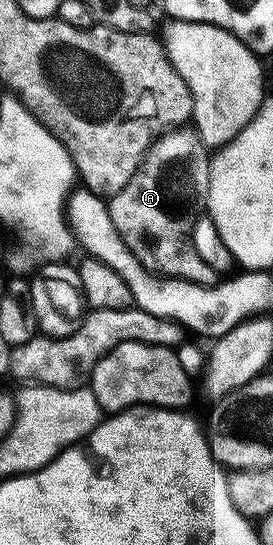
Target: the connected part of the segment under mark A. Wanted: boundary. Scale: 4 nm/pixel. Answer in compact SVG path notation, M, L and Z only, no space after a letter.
M172 130L155 140L154 145L146 152L146 159L142 161L142 167L128 182L128 186L124 186L124 190L120 190L115 196L109 197L108 207L112 218L112 226L116 226L120 238L124 238L124 246L128 246L128 250L132 250L132 254L136 256L147 271L163 278L186 280L192 284L213 286L219 283L219 273L214 272L212 266L208 266L208 262L204 262L204 258L200 258L200 254L196 254L196 250L188 239L186 207L193 202L194 195L197 192L199 195L200 189L205 185L208 164L204 156L202 160L201 154L198 153L200 144L195 133L190 130L186 131Z

